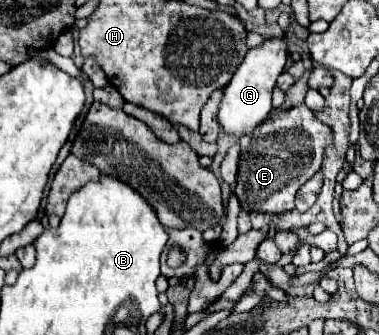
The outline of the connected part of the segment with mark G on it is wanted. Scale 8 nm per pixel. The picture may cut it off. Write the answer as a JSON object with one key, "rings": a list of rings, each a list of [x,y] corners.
{"rings":[[[284,37],[264,39],[262,45],[248,49],[248,53],[242,59],[242,63],[238,65],[232,81],[228,83],[226,95],[220,103],[218,119],[220,119],[224,133],[242,137],[242,135],[252,133],[254,127],[258,127],[264,121],[264,117],[272,109],[272,89],[274,89],[278,75],[282,73],[282,69],[286,65],[286,59],[288,59],[288,45],[286,45]]]}

